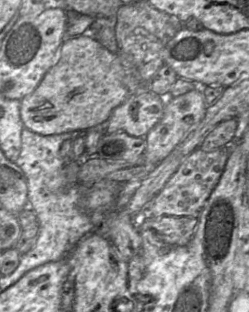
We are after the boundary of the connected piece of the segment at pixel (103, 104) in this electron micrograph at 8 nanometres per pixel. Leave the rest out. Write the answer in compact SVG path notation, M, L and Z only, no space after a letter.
M68 37L60 47L57 62L36 89L20 100L20 117L25 128L44 136L87 131L96 126L103 126L105 133L111 112L128 97L117 55L93 37Z

